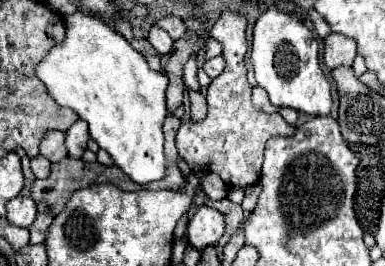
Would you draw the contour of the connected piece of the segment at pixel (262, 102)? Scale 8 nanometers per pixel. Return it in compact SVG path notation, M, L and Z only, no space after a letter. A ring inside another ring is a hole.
M256 85L252 89L252 102L256 109L264 113L275 113L280 109L271 104L266 90L264 88L260 88L260 86Z

